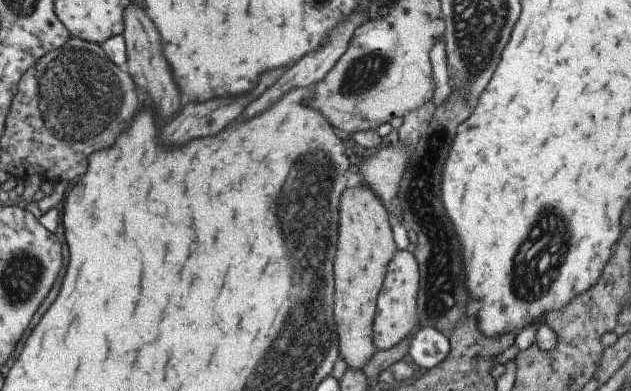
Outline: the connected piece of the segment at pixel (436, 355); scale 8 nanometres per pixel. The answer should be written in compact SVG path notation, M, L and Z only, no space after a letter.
M432 327L421 328L411 340L409 354L418 366L428 370L439 366L450 354L448 334Z

